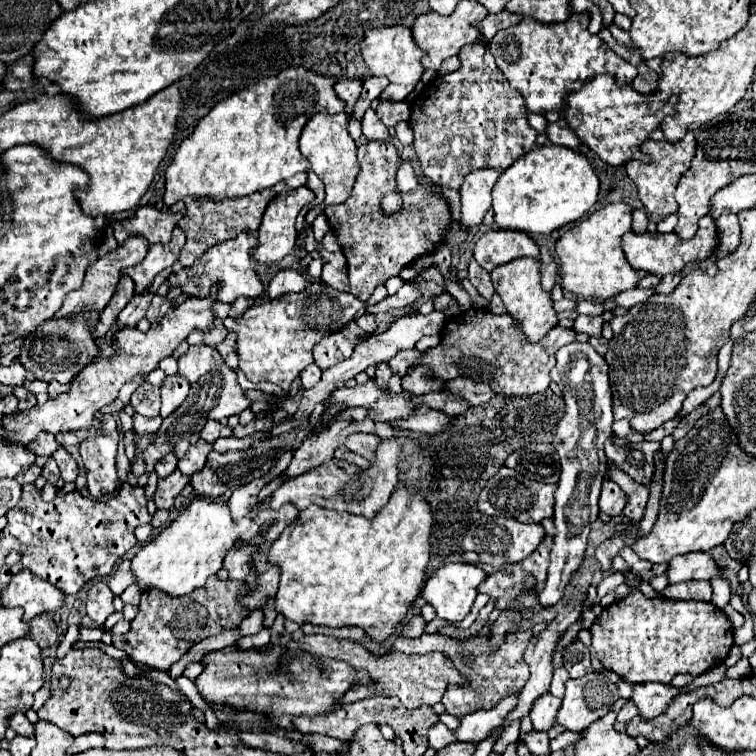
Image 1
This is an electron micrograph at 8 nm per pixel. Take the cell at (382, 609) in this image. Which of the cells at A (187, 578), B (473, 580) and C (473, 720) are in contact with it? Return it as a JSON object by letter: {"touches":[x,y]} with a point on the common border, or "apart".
{"A":{"touches":[285,529]},"B":{"touches":[422,588]},"C":"apart"}

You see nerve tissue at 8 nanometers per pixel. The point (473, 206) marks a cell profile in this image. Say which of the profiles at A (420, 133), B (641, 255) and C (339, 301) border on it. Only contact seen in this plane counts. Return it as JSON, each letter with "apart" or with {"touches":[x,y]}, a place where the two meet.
{"A":{"touches":[479,168]},"B":"apart","C":"apart"}

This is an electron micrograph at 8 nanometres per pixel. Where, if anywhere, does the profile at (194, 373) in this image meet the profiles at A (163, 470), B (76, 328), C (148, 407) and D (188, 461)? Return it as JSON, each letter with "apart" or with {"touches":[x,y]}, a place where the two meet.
{"A":"apart","B":"apart","C":"apart","D":"apart"}

